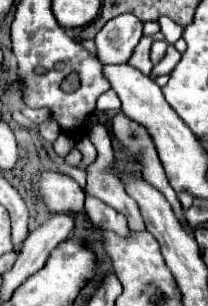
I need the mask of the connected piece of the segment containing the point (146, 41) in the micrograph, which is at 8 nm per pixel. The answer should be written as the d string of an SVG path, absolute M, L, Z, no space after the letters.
M156 33L156 35L152 35L152 37L142 37L140 43L136 45L132 57L128 59L128 63L130 63L132 67L136 67L138 71L142 71L144 75L150 75L150 71L152 71L152 63L150 63L150 45L152 45L154 41L158 41L158 39L162 39L162 33Z

